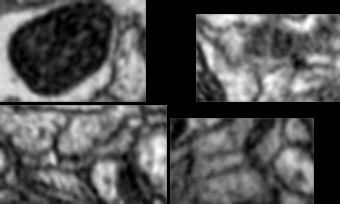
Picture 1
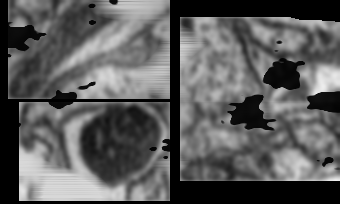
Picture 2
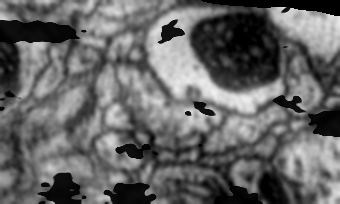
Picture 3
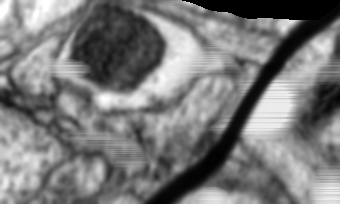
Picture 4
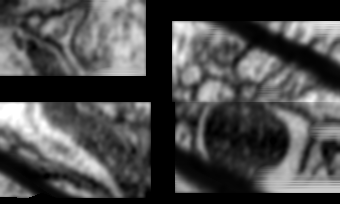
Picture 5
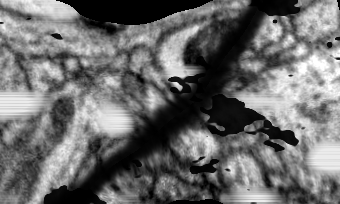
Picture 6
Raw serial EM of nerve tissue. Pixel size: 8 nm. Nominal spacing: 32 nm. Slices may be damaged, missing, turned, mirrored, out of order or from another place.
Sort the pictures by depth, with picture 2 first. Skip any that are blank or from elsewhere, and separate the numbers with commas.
2, 5, 6, 4, 3, 1

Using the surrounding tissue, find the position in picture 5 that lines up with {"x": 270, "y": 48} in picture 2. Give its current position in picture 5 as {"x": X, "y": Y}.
{"x": 62, "y": 3}

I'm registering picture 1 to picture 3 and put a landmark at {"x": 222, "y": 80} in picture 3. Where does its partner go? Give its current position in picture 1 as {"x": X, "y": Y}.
{"x": 40, "y": 88}

